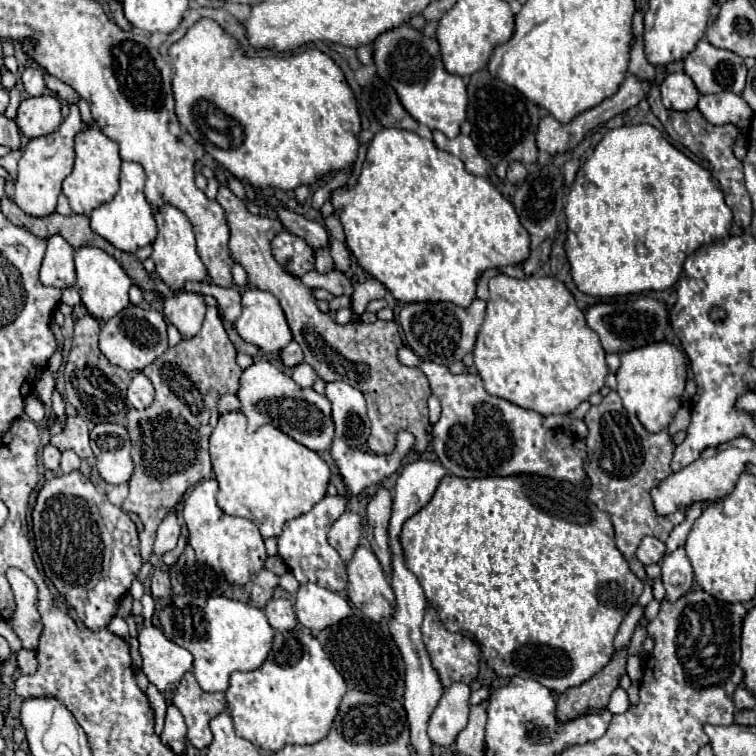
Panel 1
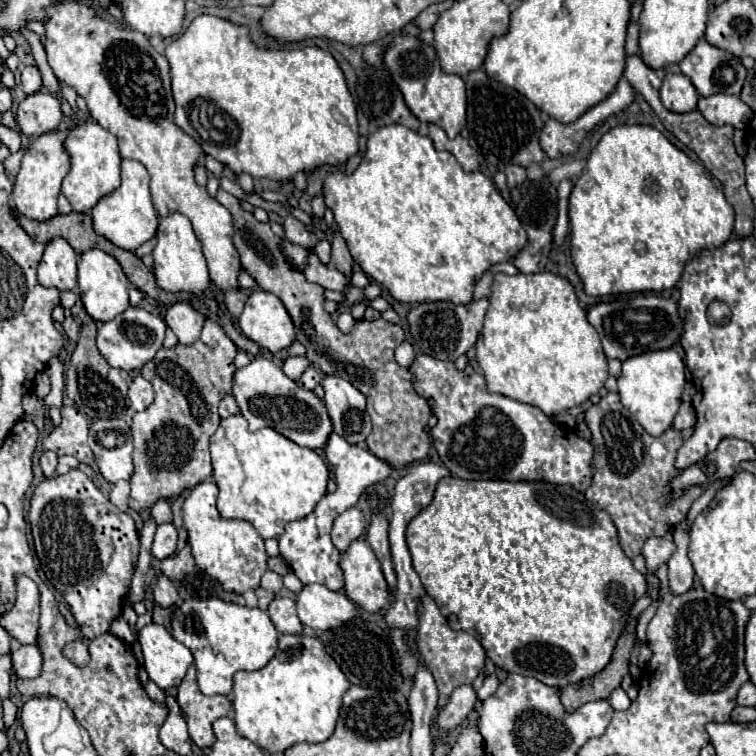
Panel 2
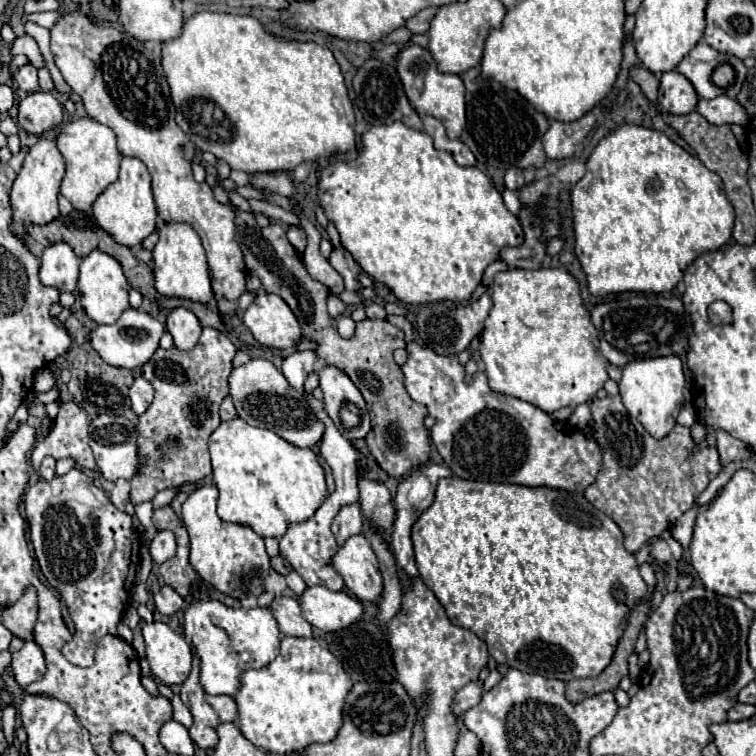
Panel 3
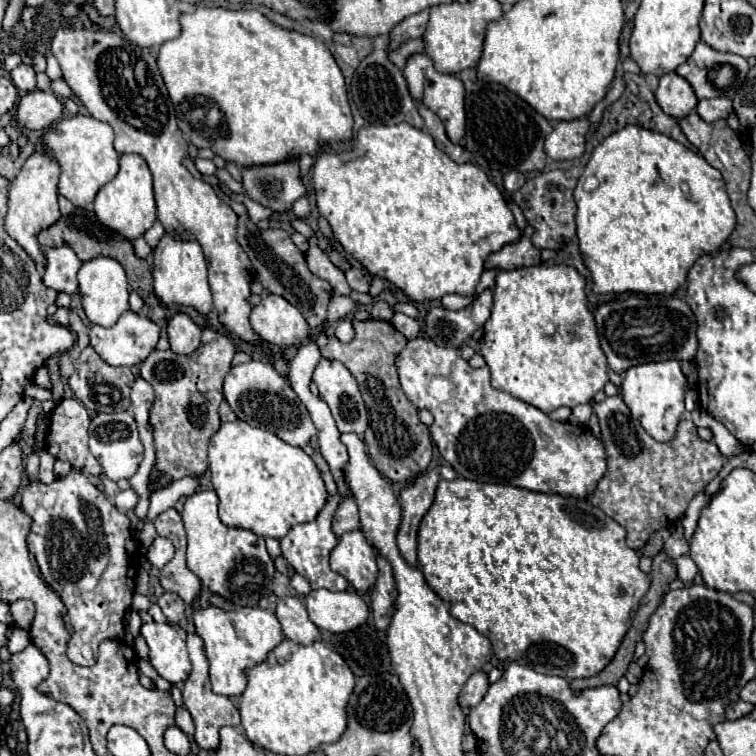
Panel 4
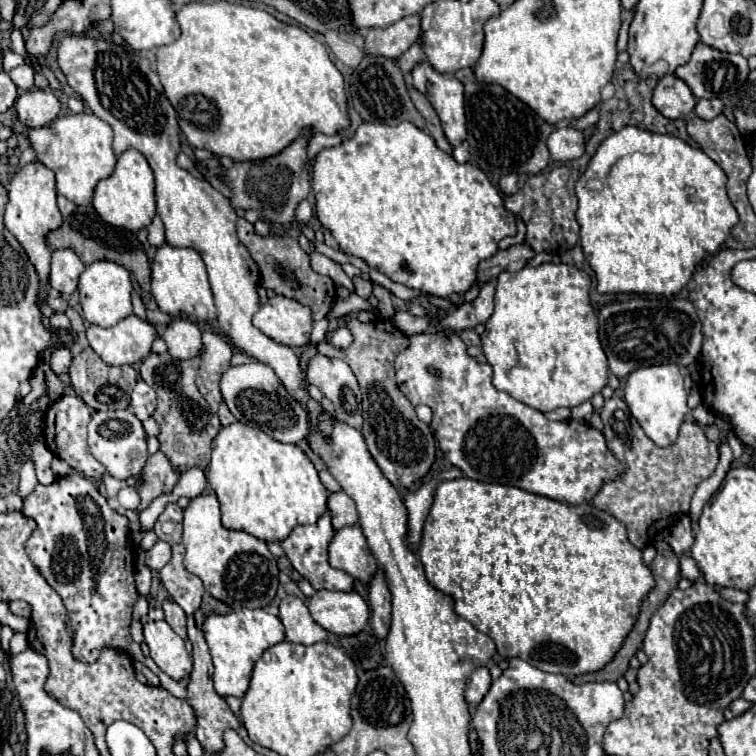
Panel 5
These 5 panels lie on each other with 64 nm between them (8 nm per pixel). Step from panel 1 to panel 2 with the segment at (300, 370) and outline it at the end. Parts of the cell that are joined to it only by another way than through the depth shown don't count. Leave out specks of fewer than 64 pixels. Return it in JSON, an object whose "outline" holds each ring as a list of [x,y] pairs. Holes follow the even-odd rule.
{"outline":[[[310,366],[310,368],[300,376],[298,386],[300,386],[300,388],[306,388],[306,390],[314,390],[314,386],[320,384],[320,380],[322,380],[322,374],[314,372],[314,368]]]}

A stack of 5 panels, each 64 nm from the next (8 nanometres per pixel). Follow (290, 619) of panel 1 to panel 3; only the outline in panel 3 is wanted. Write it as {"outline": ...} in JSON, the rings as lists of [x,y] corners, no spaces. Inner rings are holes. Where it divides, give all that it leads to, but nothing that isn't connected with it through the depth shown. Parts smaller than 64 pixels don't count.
{"outline":[[[276,598],[270,606],[272,616],[278,622],[278,628],[286,636],[296,636],[296,638],[308,638],[312,636],[312,626],[300,616],[300,604],[294,598]]]}

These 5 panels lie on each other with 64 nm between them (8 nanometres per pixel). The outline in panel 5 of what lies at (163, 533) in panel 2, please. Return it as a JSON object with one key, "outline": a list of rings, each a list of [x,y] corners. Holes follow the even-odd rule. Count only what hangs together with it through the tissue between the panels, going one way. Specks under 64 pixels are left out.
{"outline":[[[158,540],[158,542],[154,544],[154,548],[150,548],[150,550],[146,552],[146,564],[148,564],[152,570],[164,568],[164,566],[170,562],[170,558],[172,558],[172,548],[170,548],[170,544],[164,542],[164,540]]]}

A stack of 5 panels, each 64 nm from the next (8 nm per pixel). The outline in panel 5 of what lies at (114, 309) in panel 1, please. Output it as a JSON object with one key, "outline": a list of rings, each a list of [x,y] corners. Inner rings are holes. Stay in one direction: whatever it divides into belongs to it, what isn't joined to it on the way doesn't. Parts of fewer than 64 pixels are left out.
{"outline":[[[98,260],[98,262],[88,264],[84,268],[84,272],[80,274],[78,292],[80,292],[80,304],[82,304],[84,318],[90,324],[98,324],[102,328],[110,328],[110,326],[118,324],[124,316],[132,314],[132,302],[130,302],[132,284],[130,284],[130,276],[128,276],[128,270],[124,266],[120,266],[120,264],[116,264],[116,262]]]}

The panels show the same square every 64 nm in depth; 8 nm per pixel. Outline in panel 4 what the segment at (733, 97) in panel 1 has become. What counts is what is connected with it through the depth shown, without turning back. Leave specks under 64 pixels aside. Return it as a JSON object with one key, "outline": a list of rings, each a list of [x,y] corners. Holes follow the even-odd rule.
{"outline":[[[718,96],[712,100],[700,100],[696,106],[696,112],[706,120],[706,122],[716,122],[716,120],[726,120],[734,108],[732,108],[732,100],[726,96]]]}

